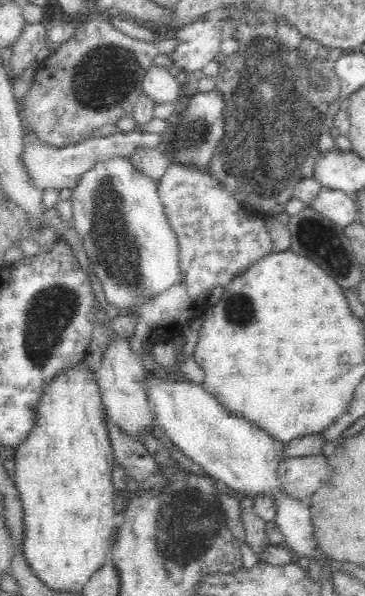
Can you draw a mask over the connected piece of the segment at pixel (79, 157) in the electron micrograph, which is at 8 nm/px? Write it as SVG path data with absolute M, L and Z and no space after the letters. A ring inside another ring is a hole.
M24 127L22 133L22 152L20 155L20 165L28 177L28 182L39 191L45 189L73 189L77 183L77 178L85 173L95 162L104 160L109 156L125 156L130 159L131 152L139 146L155 146L161 150L163 147L163 135L149 132L133 130L131 132L119 132L110 136L98 136L94 134L88 139L78 144L69 144L64 146L53 146L39 138L35 128Z

